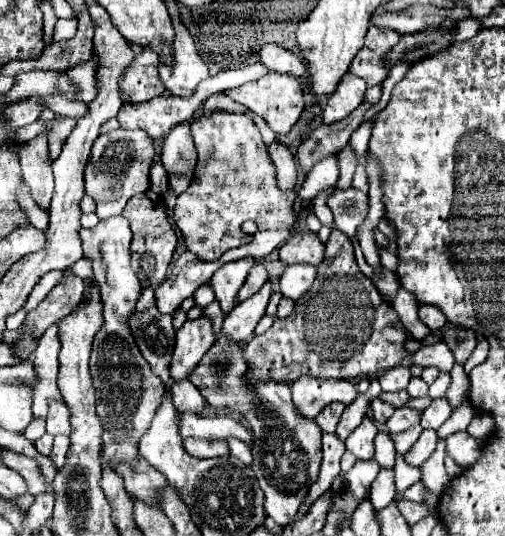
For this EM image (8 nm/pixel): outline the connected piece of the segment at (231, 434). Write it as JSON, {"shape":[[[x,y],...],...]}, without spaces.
{"shape":[[[182,414],[180,422],[182,438],[206,438],[206,440],[230,440],[238,438],[244,444],[252,446],[252,434],[250,430],[232,416],[214,416],[214,418],[202,418],[196,414]]]}

